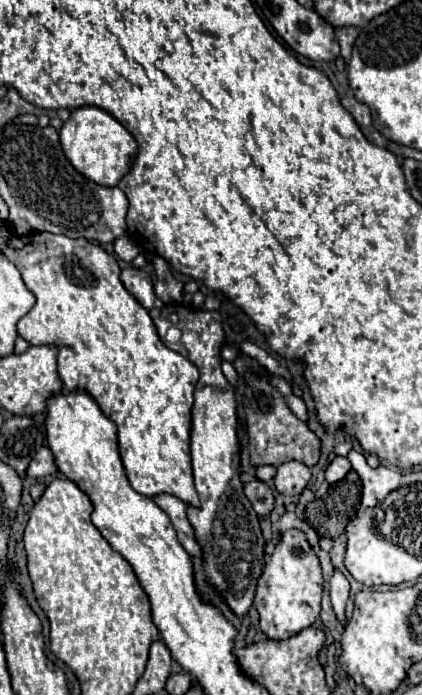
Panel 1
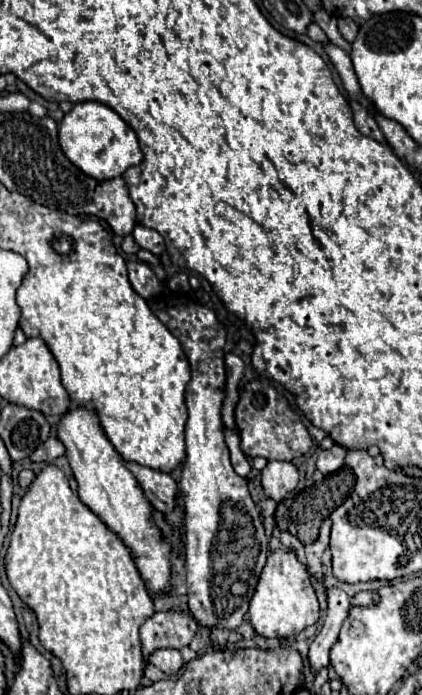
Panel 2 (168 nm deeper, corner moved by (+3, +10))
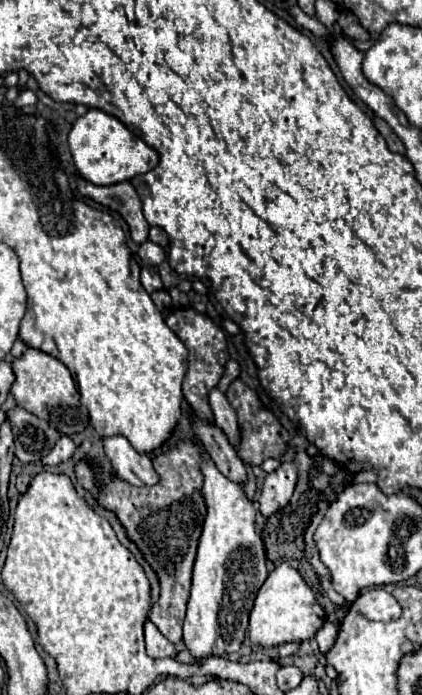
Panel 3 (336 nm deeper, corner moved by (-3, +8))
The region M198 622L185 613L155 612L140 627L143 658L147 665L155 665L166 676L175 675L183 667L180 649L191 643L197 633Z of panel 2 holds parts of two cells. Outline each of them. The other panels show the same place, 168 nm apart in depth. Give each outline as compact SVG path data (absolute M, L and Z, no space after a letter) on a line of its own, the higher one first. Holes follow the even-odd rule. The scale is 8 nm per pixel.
M155 612L140 627L143 658L148 663L149 656L161 649L180 650L191 643L197 633L198 622L185 613Z
M161 649L149 656L147 665L155 665L166 676L175 675L183 667L184 660L181 653L176 649Z

